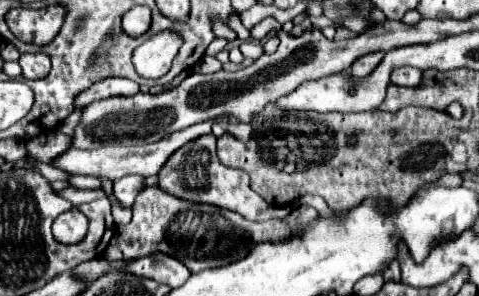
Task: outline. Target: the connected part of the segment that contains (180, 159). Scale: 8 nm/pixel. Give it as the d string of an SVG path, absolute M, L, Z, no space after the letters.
M205 134L201 138L195 138L191 144L181 146L169 162L159 170L159 182L161 190L167 194L173 194L175 198L187 198L189 202L201 202L201 204L213 204L225 210L239 212L247 220L267 220L267 218L285 218L289 214L287 206L269 206L263 202L259 194L255 194L249 188L249 176L243 170L227 168L219 162L215 154L215 136Z

